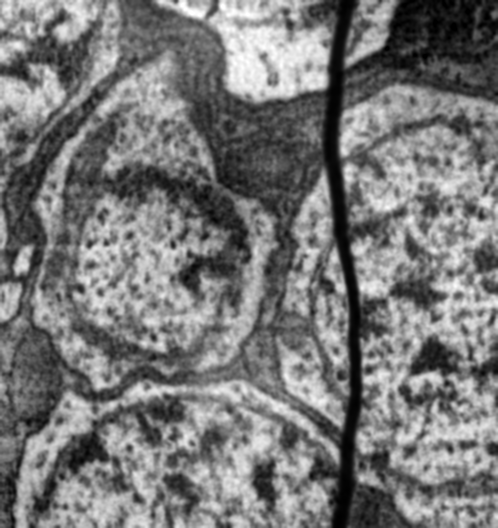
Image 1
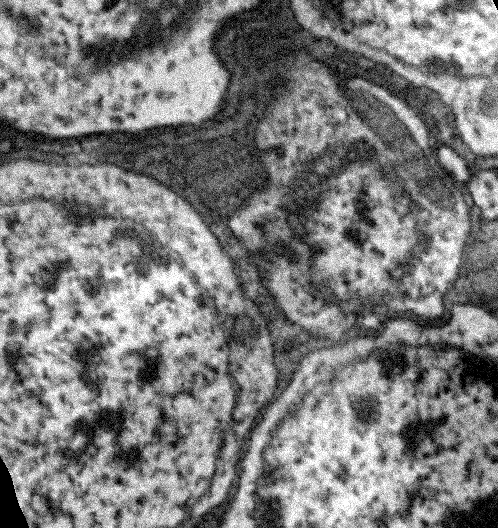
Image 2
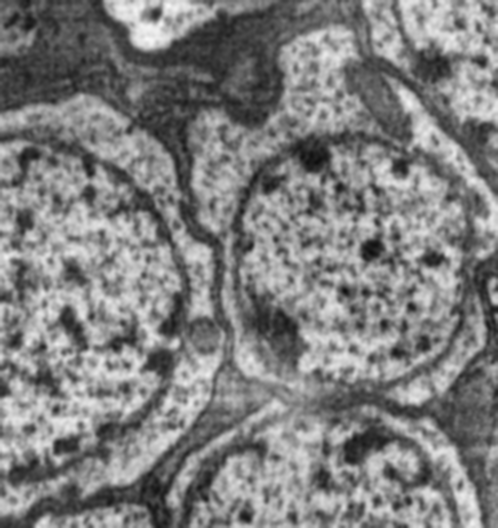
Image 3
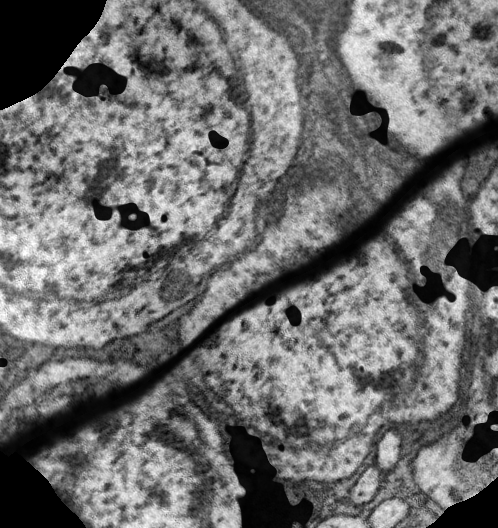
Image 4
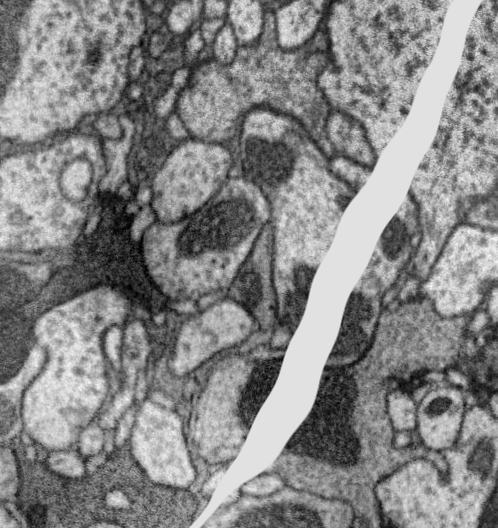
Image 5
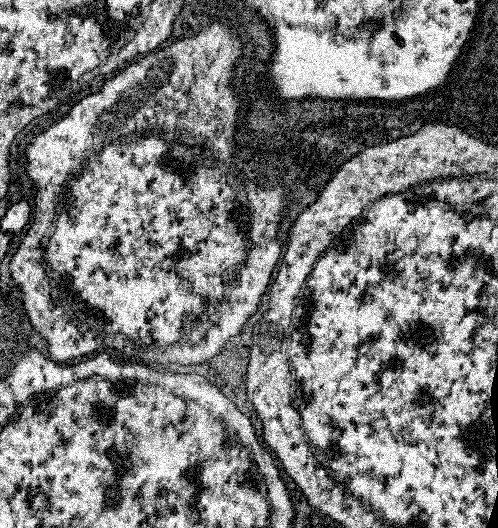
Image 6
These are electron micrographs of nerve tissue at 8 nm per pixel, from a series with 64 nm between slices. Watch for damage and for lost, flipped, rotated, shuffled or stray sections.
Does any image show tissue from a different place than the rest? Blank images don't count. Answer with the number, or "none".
5

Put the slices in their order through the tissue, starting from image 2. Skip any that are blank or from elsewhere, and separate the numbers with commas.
2, 1, 6, 4, 3

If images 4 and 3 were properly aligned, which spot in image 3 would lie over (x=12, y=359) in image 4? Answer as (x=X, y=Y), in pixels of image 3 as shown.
(x=139, y=503)

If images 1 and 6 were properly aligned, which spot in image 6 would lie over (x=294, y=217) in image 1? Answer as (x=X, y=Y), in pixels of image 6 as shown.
(x=287, y=224)

